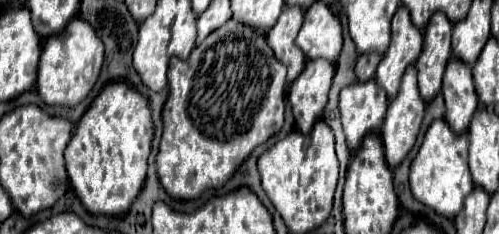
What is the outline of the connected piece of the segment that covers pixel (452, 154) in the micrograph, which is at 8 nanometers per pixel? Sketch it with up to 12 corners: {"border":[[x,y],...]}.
{"border":[[434,120],[410,166],[418,202],[446,218],[474,190],[468,134]]}

